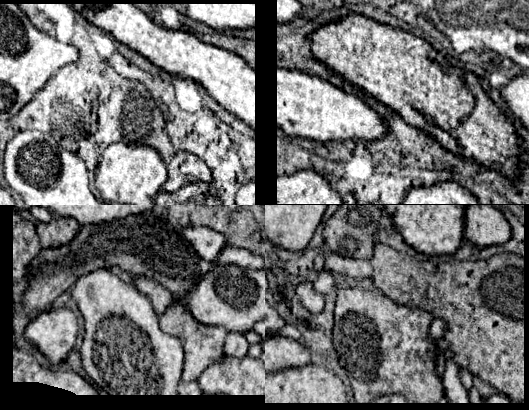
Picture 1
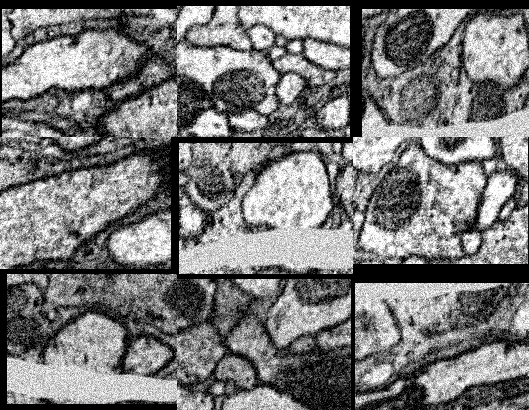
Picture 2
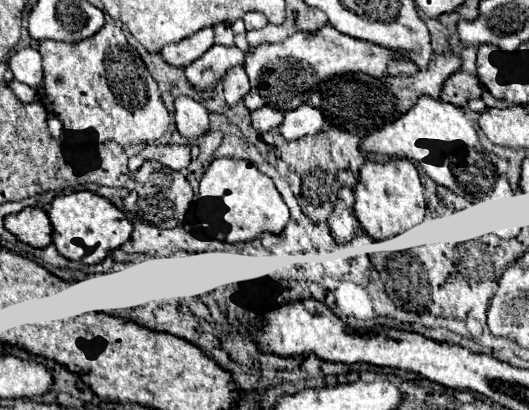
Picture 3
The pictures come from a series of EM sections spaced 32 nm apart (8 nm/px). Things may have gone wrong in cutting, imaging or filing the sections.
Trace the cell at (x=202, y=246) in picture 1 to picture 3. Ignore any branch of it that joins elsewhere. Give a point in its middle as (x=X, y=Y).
(x=305, y=120)

